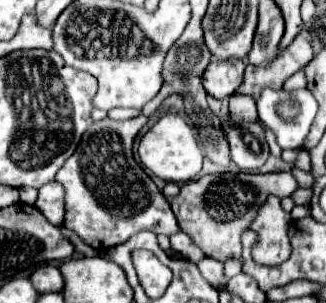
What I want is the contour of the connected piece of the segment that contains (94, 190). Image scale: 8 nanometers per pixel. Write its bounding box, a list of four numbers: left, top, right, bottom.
[56,115,180,251]

